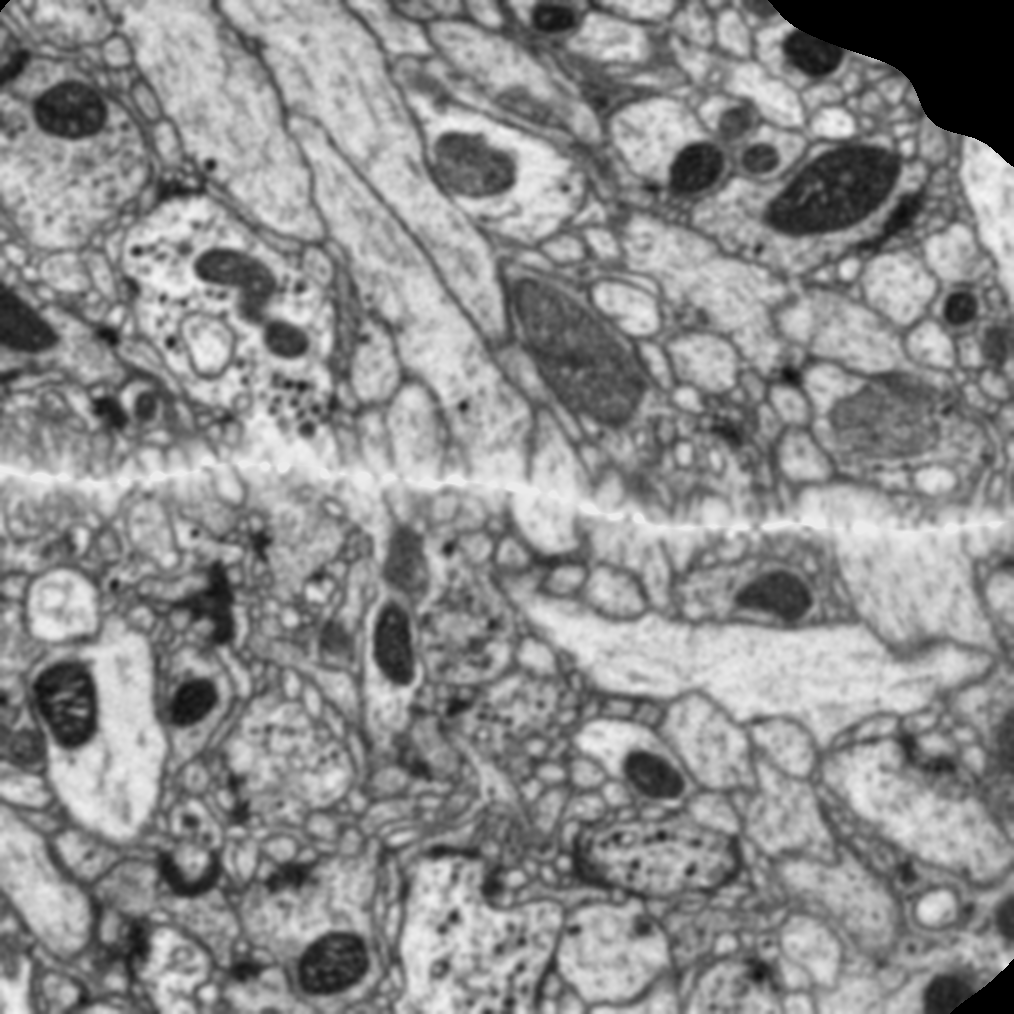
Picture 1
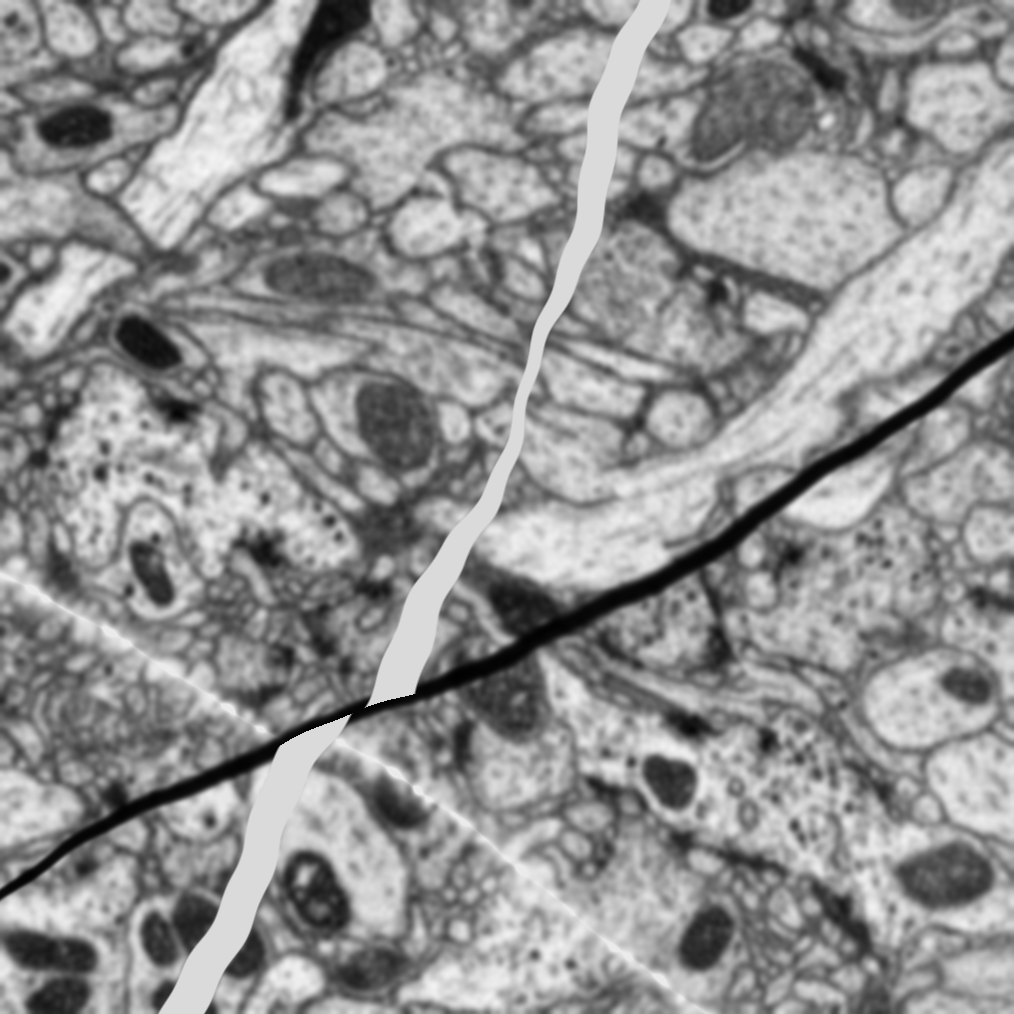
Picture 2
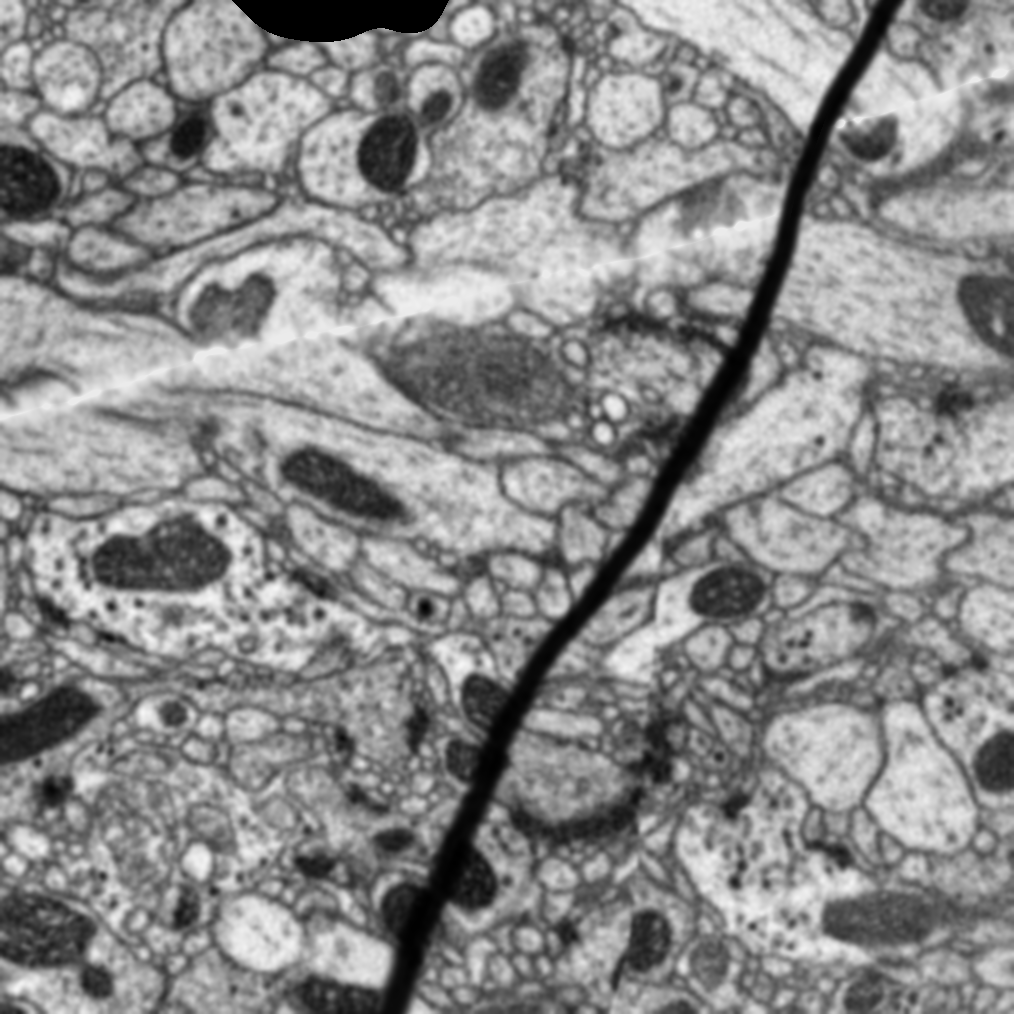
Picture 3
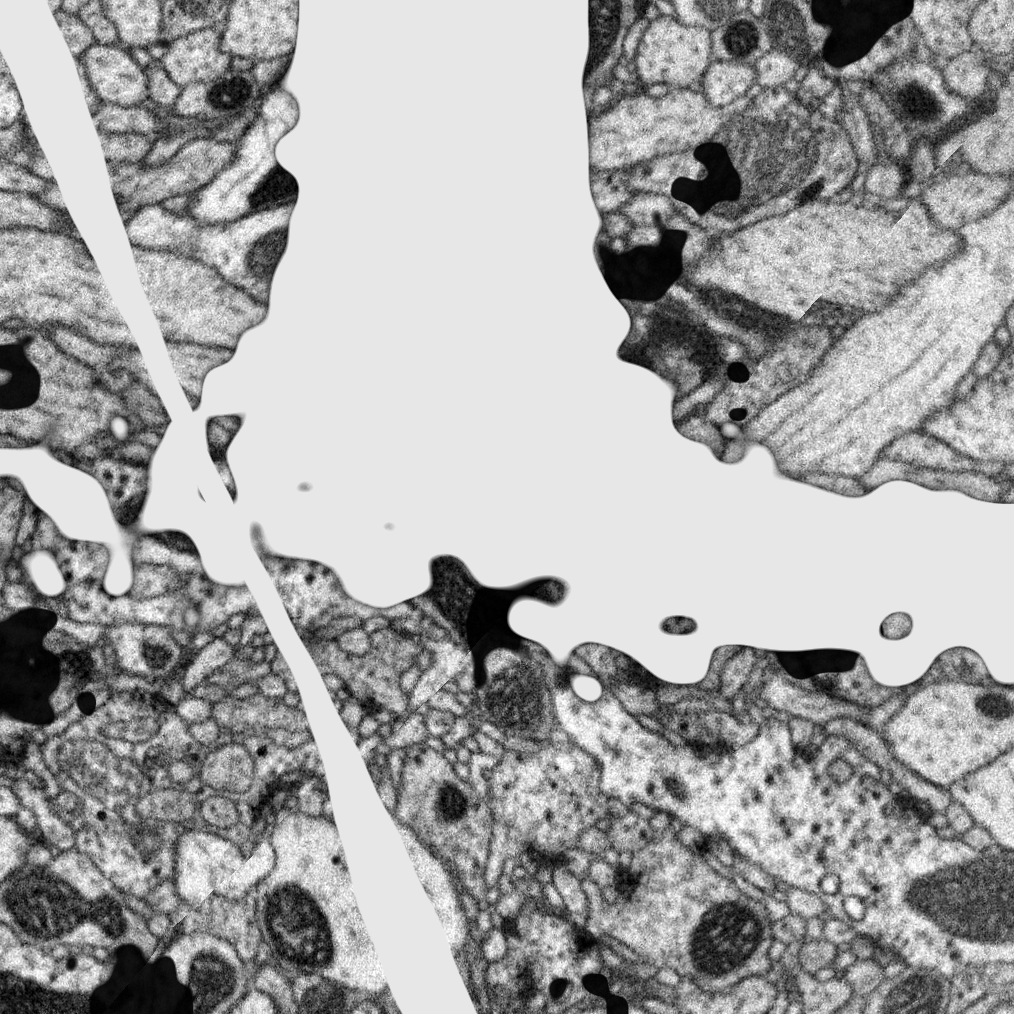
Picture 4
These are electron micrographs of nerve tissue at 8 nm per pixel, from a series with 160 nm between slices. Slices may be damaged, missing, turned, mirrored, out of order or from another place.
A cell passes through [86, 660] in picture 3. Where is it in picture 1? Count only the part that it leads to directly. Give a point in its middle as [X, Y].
[95, 262]

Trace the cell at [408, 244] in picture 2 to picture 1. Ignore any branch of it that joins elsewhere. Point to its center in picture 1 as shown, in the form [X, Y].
[635, 312]

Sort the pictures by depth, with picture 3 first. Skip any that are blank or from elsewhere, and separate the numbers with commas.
3, 1, 4, 2

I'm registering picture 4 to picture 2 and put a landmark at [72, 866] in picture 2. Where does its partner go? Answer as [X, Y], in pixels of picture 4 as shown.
[81, 931]

